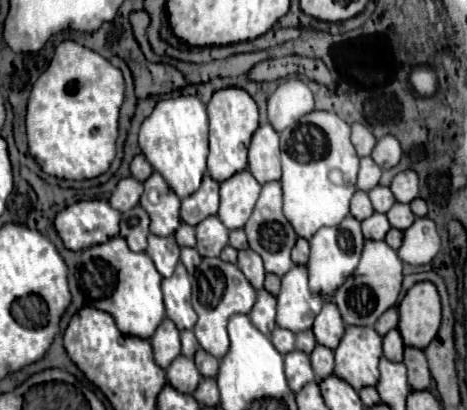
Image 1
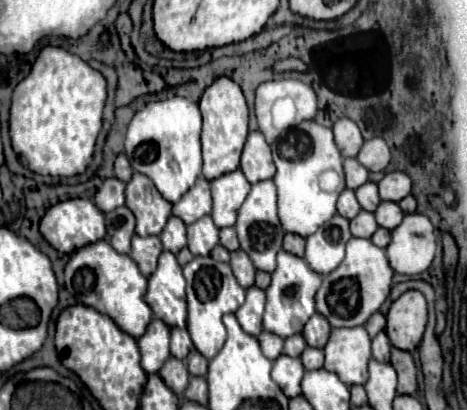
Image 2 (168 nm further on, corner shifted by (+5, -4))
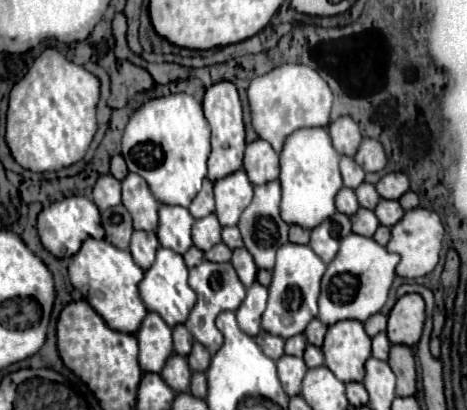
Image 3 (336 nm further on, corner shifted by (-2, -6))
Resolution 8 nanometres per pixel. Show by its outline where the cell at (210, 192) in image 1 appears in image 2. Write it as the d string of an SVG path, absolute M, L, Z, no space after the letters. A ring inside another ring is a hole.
M198 178L196 184L172 206L172 214L180 216L184 224L192 224L198 218L212 212L212 196L210 196L210 182L206 178Z

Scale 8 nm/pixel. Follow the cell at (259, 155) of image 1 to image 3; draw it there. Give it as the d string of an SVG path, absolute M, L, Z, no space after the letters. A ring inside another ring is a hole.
M257 138L247 144L243 170L247 172L251 184L265 184L279 178L279 154L271 148L269 142Z

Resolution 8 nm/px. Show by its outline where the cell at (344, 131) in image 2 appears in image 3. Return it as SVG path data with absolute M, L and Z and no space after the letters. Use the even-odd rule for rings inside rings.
M341 116L335 122L331 122L329 134L331 134L331 142L335 150L339 150L339 154L343 156L355 156L363 140L359 124L351 120L349 116Z

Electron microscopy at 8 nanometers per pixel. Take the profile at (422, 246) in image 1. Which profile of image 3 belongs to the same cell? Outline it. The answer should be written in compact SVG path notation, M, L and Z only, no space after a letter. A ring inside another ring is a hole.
M415 208L405 212L405 216L391 228L391 240L387 244L389 252L401 256L401 262L397 264L397 274L403 278L419 278L433 272L433 268L439 262L443 234L445 228L441 224L441 218L435 212L429 212L425 208Z

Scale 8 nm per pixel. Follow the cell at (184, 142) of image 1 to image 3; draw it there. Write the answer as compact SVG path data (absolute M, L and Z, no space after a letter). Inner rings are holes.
M171 94L149 100L131 116L121 140L121 154L129 172L143 176L161 204L187 208L207 176L209 134L211 130L201 104L189 94Z

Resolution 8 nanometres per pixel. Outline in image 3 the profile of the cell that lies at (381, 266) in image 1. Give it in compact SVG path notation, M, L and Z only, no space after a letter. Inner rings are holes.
M349 234L347 238L343 238L339 246L339 254L335 256L335 260L327 266L327 272L323 274L317 318L325 326L333 326L341 320L365 322L373 314L381 312L395 278L397 262L399 262L399 256L389 254L373 238L365 238L359 234Z

